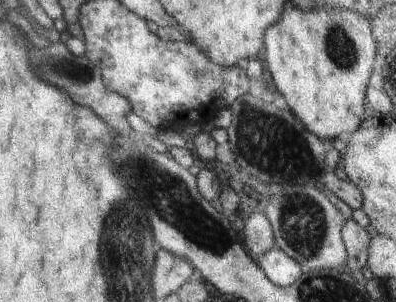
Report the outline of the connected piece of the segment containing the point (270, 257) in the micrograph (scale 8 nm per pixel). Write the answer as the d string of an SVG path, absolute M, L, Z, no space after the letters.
M271 249L258 260L261 269L278 286L295 284L301 276L301 265L284 250Z

